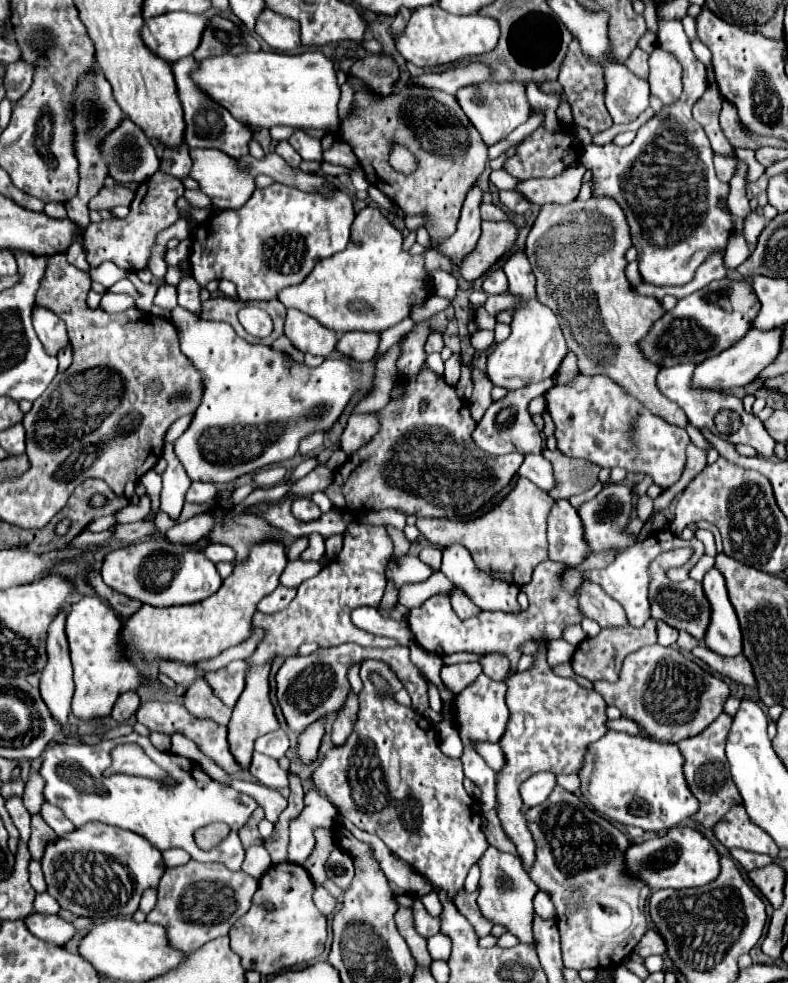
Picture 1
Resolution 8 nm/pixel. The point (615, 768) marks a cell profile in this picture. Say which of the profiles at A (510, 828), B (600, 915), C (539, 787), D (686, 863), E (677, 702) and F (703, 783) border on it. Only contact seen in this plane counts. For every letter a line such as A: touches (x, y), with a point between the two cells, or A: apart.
A: touches (586, 749)
B: touches (597, 812)
C: apart
D: touches (673, 827)
E: touches (663, 741)
F: touches (686, 781)

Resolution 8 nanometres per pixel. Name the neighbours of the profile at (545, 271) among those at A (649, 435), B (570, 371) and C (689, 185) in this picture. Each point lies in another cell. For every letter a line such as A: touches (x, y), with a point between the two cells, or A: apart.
A: touches (634, 398)
B: touches (577, 360)
C: touches (622, 212)

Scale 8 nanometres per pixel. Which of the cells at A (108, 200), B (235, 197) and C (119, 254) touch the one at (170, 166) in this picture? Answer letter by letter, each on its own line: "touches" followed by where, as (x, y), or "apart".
A: apart
B: touches (191, 161)
C: touches (171, 174)

